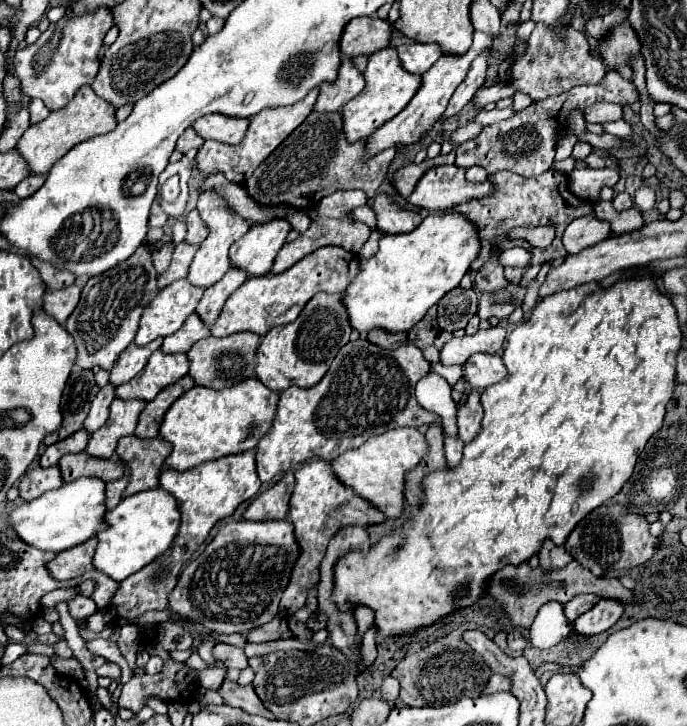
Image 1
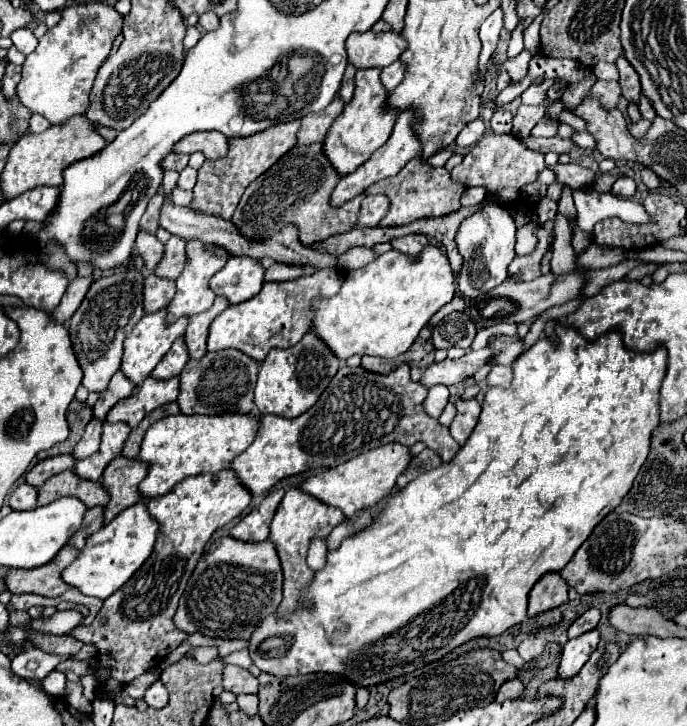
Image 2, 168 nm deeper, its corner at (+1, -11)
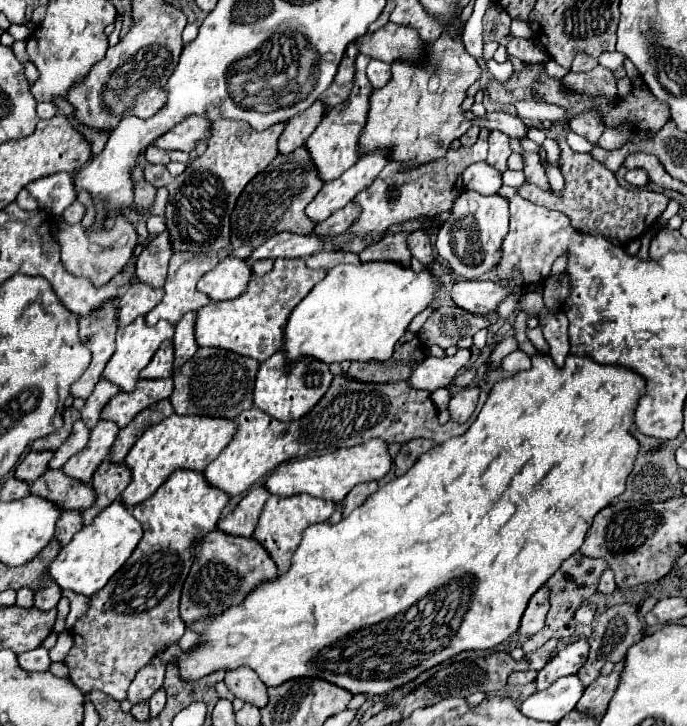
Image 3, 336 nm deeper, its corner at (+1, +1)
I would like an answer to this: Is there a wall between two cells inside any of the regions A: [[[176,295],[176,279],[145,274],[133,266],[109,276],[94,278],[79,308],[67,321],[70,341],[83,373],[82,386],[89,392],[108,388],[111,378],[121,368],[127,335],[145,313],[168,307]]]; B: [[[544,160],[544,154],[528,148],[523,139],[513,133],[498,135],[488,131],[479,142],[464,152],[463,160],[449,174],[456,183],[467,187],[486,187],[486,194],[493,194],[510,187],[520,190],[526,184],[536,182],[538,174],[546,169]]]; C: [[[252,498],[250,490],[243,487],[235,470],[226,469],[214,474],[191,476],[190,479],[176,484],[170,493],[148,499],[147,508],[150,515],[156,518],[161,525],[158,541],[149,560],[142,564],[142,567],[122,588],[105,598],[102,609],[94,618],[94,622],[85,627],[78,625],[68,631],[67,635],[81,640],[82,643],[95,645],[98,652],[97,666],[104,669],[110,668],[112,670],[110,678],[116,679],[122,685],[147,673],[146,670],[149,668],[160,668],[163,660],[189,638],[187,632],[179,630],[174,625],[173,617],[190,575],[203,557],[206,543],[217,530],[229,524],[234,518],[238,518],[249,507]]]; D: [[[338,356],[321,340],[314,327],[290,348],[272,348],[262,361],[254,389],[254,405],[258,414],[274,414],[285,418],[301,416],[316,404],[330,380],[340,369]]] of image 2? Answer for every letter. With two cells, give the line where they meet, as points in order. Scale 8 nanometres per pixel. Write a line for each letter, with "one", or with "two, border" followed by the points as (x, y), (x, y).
A: two, border (145, 274), (142, 291), (143, 310), (145, 312)
B: one
C: one
D: one

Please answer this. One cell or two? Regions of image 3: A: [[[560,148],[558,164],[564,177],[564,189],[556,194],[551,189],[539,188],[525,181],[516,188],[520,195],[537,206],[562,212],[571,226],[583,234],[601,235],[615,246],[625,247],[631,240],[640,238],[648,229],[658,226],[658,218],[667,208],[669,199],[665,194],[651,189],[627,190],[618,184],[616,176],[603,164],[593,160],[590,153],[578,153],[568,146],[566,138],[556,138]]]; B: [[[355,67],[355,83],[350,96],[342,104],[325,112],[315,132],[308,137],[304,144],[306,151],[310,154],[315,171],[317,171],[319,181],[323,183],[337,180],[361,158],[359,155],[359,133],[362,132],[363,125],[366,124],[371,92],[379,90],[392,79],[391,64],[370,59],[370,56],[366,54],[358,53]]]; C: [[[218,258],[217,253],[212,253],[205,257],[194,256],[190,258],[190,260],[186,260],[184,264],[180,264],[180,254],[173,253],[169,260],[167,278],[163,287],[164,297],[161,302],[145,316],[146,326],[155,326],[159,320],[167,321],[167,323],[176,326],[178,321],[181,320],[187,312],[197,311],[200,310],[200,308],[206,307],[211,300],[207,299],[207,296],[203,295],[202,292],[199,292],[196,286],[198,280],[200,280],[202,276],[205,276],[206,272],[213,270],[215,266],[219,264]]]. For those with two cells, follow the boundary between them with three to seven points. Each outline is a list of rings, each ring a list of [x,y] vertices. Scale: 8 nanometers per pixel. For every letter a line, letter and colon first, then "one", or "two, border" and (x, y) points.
A: one
B: two, border (371, 59), (365, 67), (365, 76), (373, 89)
C: one

